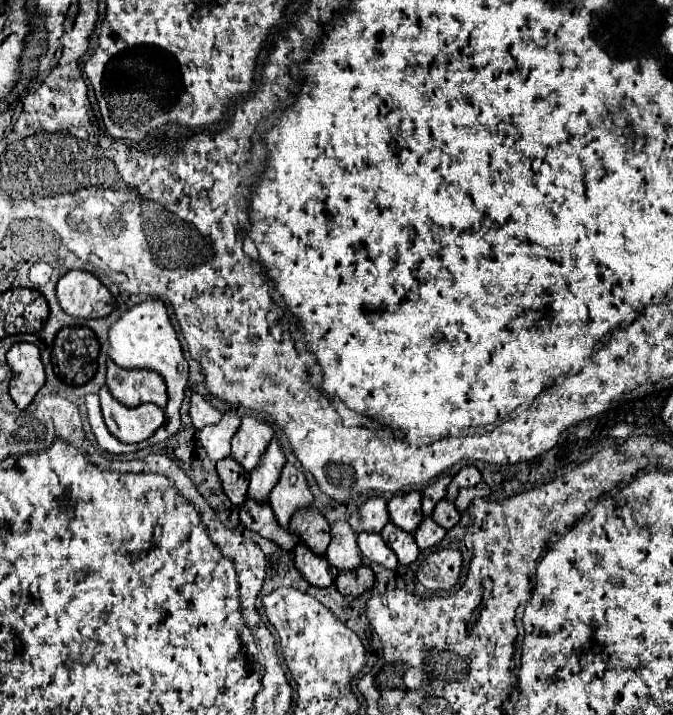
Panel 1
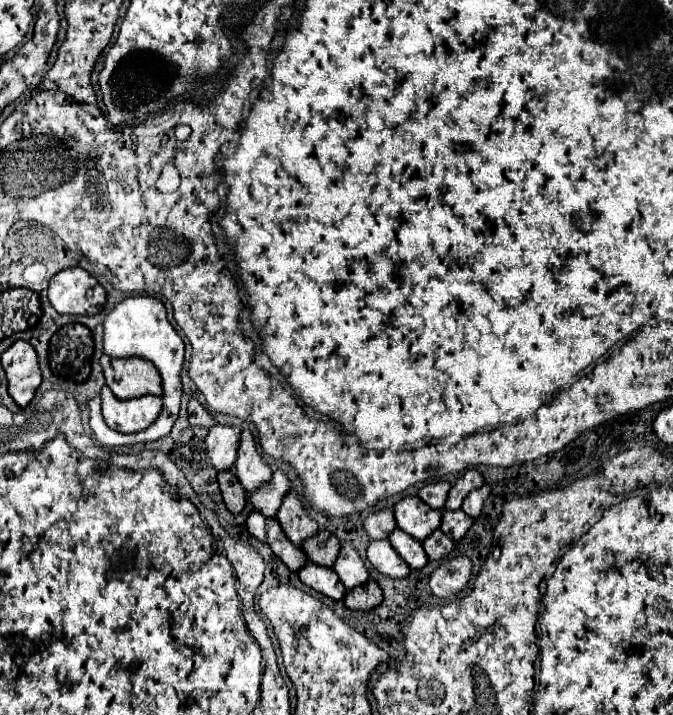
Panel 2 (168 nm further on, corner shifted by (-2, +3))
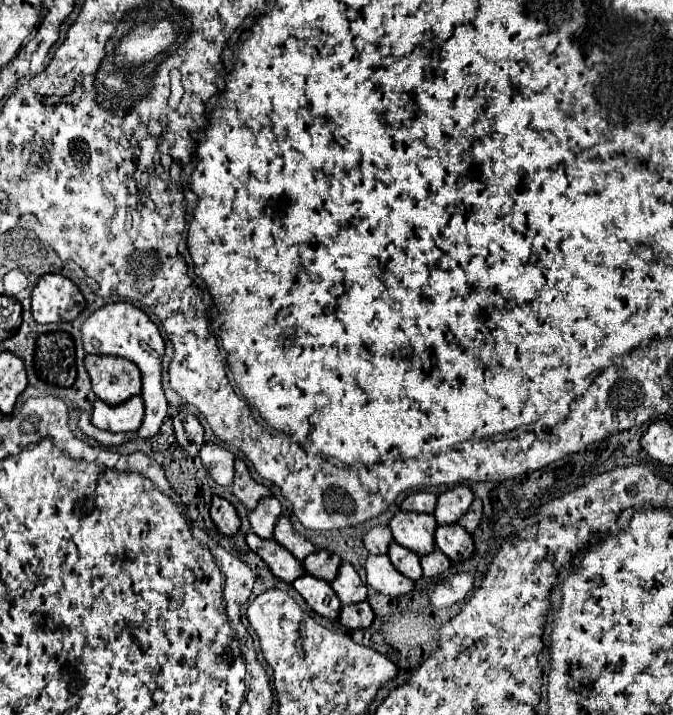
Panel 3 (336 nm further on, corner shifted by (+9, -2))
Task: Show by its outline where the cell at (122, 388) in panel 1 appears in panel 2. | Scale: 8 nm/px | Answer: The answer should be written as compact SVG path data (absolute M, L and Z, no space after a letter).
M102 354L102 370L108 388L118 400L130 400L144 394L162 396L162 378L152 362L144 358L112 358Z

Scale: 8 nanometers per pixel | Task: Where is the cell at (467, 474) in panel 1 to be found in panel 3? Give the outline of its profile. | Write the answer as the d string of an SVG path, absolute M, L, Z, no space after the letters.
M457 485L445 493L439 495L437 507L435 507L435 519L439 525L449 525L455 523L471 505L473 493L465 485Z

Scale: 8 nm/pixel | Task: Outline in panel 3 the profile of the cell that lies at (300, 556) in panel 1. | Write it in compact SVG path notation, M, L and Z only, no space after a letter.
M303 575L293 581L293 587L299 591L299 595L307 601L307 605L315 613L319 613L327 619L337 619L341 601L339 601L337 593L333 593L333 589L327 581L321 581L313 575Z

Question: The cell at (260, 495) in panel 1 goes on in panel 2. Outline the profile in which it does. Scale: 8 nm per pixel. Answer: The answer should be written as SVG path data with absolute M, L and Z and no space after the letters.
M274 472L272 480L258 488L252 496L250 502L258 512L262 512L266 518L276 518L276 512L284 500L284 496L290 490L290 482L282 472Z

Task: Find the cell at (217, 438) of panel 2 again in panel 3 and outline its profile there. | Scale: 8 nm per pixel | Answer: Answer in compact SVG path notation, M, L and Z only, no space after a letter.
M205 443L201 447L201 451L199 451L199 457L201 457L203 465L207 467L207 471L211 473L211 477L219 485L227 487L227 485L233 483L233 473L235 473L233 471L233 461L235 461L235 455L229 449L225 449L225 447L217 445L217 443Z

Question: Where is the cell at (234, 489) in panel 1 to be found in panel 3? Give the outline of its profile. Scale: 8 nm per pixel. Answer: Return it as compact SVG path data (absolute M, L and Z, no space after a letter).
M213 495L211 519L213 519L213 523L217 525L217 529L223 535L233 535L239 529L239 517L237 517L235 507L227 499L223 499L219 495Z

